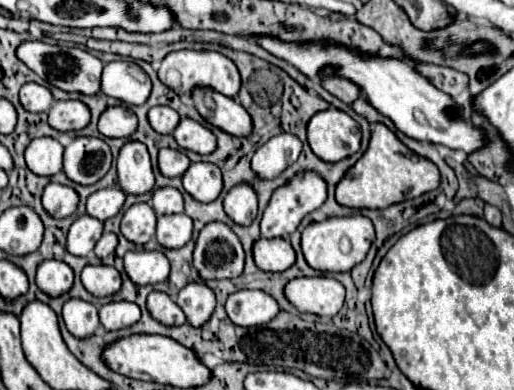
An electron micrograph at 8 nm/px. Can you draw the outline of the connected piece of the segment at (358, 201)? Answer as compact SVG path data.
M375 124L369 148L337 184L335 200L349 208L387 208L395 202L411 200L425 192L437 190L437 186L439 168L419 154L413 156L413 152L385 124Z

